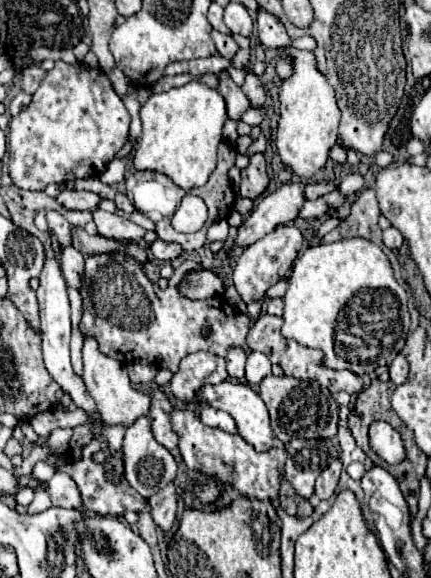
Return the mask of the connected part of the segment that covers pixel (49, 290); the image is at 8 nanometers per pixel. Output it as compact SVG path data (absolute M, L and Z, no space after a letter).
M50 252L44 262L44 270L40 274L40 288L36 290L36 298L40 304L40 330L42 330L42 352L44 352L44 364L52 378L62 386L64 392L70 394L72 402L82 410L96 410L96 402L90 398L86 386L82 386L80 376L74 374L70 364L70 302L68 302L68 284L62 276L60 262L56 258L56 252Z

